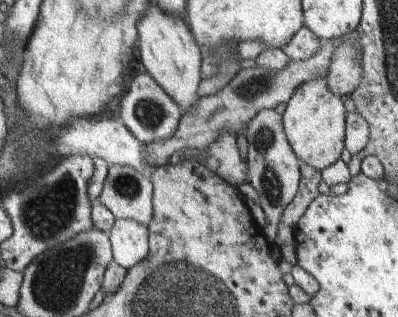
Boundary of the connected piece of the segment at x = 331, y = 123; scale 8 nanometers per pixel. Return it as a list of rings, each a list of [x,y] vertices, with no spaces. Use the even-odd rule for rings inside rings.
[[[324,77],[309,79],[303,83],[286,104],[284,113],[284,128],[293,146],[297,157],[309,167],[321,171],[328,168],[339,159],[339,153],[343,151],[343,117],[345,107],[341,99],[333,94]]]

